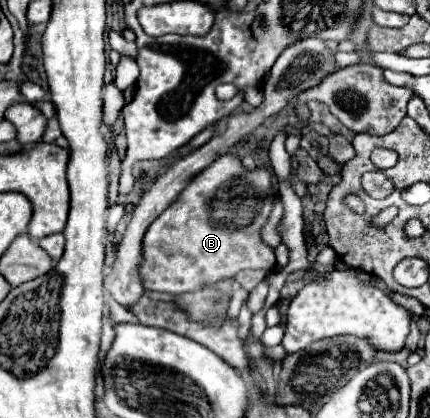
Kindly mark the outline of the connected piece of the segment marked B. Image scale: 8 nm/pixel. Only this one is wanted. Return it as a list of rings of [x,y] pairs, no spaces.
[[[233,154],[219,156],[177,196],[177,200],[147,228],[143,236],[143,288],[151,292],[183,294],[195,292],[203,286],[215,284],[219,280],[233,278],[239,270],[271,270],[275,262],[275,252],[261,240],[261,228],[273,210],[273,174],[265,166],[255,166],[247,170],[241,158]]]

